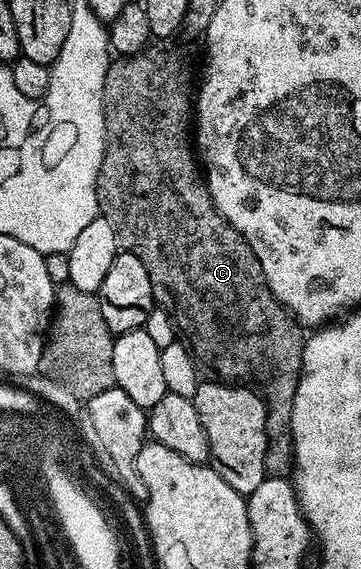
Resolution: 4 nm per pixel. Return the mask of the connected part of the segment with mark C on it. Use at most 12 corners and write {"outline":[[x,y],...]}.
{"outline":[[111,59],[98,211],[284,443],[304,328],[214,208],[190,68]]}

